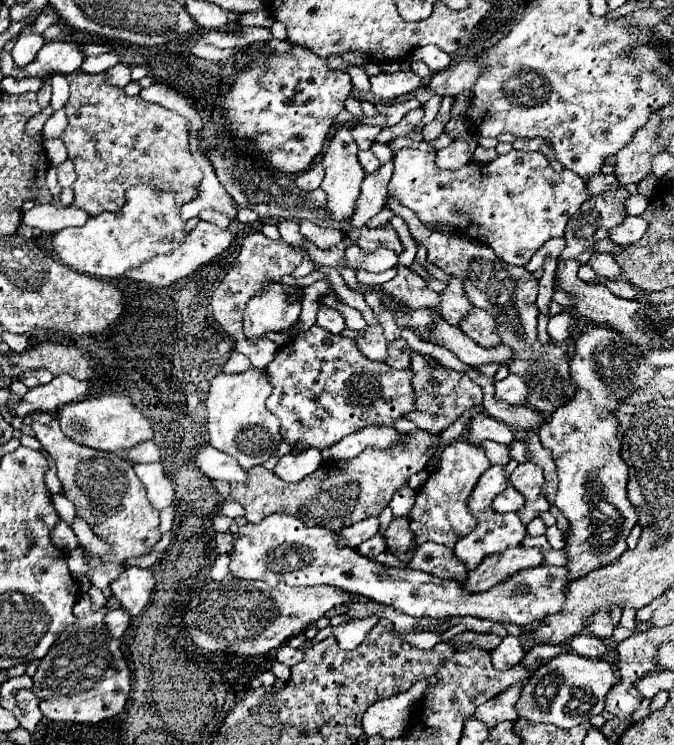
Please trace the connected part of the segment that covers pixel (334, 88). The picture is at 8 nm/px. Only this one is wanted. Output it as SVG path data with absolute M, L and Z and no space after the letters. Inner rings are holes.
M290 43L292 49L286 53L280 51L254 51L252 61L244 65L244 69L234 79L222 107L222 119L226 121L226 129L242 141L246 153L260 157L268 161L274 169L282 173L300 173L306 171L314 159L322 153L324 141L328 137L332 119L344 109L344 99L352 91L350 75L342 71L334 71L328 67L328 59L320 57L310 51L308 59L308 47L302 47L298 43Z

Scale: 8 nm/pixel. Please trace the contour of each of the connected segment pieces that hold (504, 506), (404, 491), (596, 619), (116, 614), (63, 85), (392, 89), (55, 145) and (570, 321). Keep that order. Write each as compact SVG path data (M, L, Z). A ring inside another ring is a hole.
M514 487L504 489L492 503L494 511L498 513L508 513L508 511L518 511L524 505L524 495L518 493Z
M404 485L404 487L400 487L400 491L396 491L396 495L392 497L390 507L392 507L392 511L394 511L396 517L406 517L408 511L412 509L414 501L416 501L416 491L410 489L408 485Z
M598 611L592 617L592 625L588 625L588 629L586 629L586 633L596 635L600 639L608 639L612 635L612 631L614 631L614 623L612 623L608 611Z
M124 609L108 611L108 615L106 615L106 627L108 627L108 633L110 633L110 637L114 637L114 639L118 639L118 637L126 631L128 623L130 623L130 615L128 615Z
M54 75L50 83L52 83L52 101L50 101L50 105L52 105L54 111L58 111L68 101L68 81L66 81L64 75Z
M396 71L396 73L380 73L370 77L372 83L372 93L382 97L382 99L396 99L402 97L406 93L412 93L416 89L420 89L422 79L416 73L404 73L404 71Z
M45 139L43 146L51 166L58 166L68 159L66 147L61 139Z
M562 311L562 313L550 317L548 335L550 335L552 341L566 341L566 339L570 339L574 333L576 333L576 319L574 319L570 313Z

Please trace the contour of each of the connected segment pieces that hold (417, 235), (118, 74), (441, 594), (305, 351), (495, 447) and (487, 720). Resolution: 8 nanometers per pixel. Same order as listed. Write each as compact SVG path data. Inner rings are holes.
M388 197L388 203L390 209L408 223L412 237L428 249L428 261L438 265L448 275L460 277L464 281L464 295L468 297L468 301L474 307L488 311L496 319L498 335L502 343L512 349L512 359L508 361L508 369L510 373L522 377L524 383L528 385L526 405L542 413L552 413L560 405L570 401L576 393L576 385L572 383L570 377L572 353L556 343L542 345L538 341L538 331L536 331L538 281L534 279L534 275L528 273L524 267L504 263L494 255L494 251L488 245L472 241L466 235L458 235L458 233L446 235L446 233L430 231L426 225L422 225L422 221L412 211L400 207L392 197Z
M118 63L116 67L108 69L108 81L112 81L116 87L126 87L126 63Z
M272 513L260 523L246 523L238 529L238 533L234 535L234 549L230 553L230 573L232 577L246 581L264 581L270 587L276 587L282 581L292 587L332 585L342 591L368 597L376 603L392 605L412 617L444 619L472 615L494 623L512 621L516 625L530 625L544 619L544 615L560 611L564 589L568 585L564 583L564 567L540 565L518 571L516 575L508 577L506 583L496 585L482 595L466 595L464 587L456 581L440 579L436 575L414 571L410 567L384 567L360 555L356 549L338 547L336 533L324 527L308 527L304 525L304 521L286 513ZM520 583L528 583L532 591L528 591L528 595L510 595Z
M316 325L282 345L276 353L276 359L266 365L266 373L272 385L272 393L266 405L280 419L280 435L292 447L292 455L302 453L310 447L322 451L342 437L356 433L368 425L392 425L394 419L404 417L404 413L412 411L414 407L410 369L394 369L388 367L388 363L370 361L358 351L354 339L334 335Z
M484 441L482 447L484 447L488 459L492 461L492 465L502 465L502 467L508 465L510 455L508 455L508 447L506 445L500 445L500 443L494 443L494 441Z
M520 683L520 685L516 685L516 687L510 687L508 691L496 695L494 699L490 699L488 703L482 703L480 707L476 707L474 717L476 717L478 721L482 721L488 729L496 727L496 725L502 723L502 721L516 721L514 703L516 703L516 699L520 697L522 687L524 687L524 683Z

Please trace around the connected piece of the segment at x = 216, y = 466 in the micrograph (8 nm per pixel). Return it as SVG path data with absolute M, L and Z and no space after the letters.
M202 447L196 453L194 463L204 475L208 475L212 479L224 479L228 483L232 483L232 481L240 483L246 479L246 471L236 463L236 459L220 453L214 447Z

